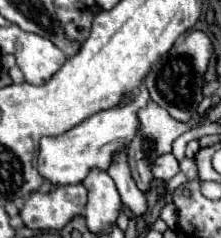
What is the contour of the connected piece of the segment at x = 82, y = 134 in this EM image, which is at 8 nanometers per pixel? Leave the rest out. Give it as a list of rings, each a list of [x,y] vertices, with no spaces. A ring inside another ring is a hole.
[[[141,87],[129,105],[95,113],[93,117],[85,119],[81,125],[73,127],[71,131],[59,137],[41,137],[41,147],[39,147],[41,177],[49,185],[69,185],[69,183],[81,183],[91,167],[107,169],[111,165],[115,151],[119,151],[123,145],[129,145],[129,141],[133,139],[133,133],[137,129],[137,111],[147,101],[149,93],[145,87]]]

